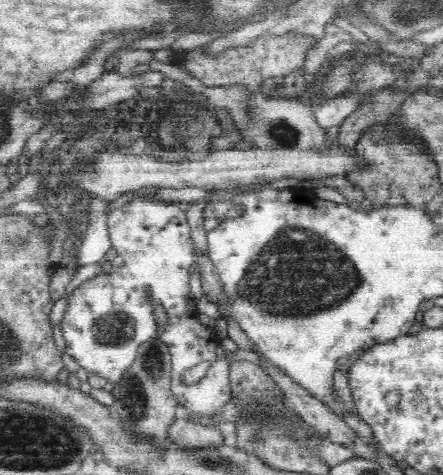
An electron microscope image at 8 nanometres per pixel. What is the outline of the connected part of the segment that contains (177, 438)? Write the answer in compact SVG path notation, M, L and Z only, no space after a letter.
M182 414L169 424L168 439L182 451L202 451L226 443L224 434L216 425L194 422Z

